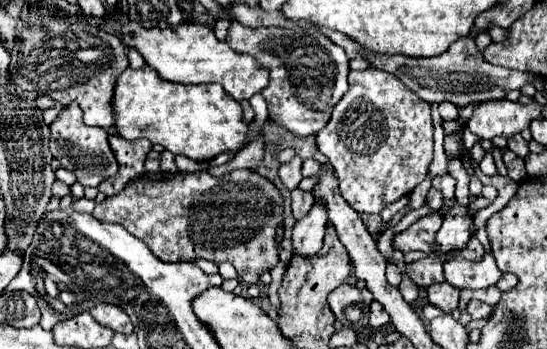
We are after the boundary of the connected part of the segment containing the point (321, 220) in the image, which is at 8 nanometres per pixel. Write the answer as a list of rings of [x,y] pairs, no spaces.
[[[313,203],[309,209],[309,215],[305,219],[299,219],[295,229],[293,229],[293,247],[299,255],[313,255],[321,249],[323,245],[323,235],[325,235],[325,205],[323,203]]]

